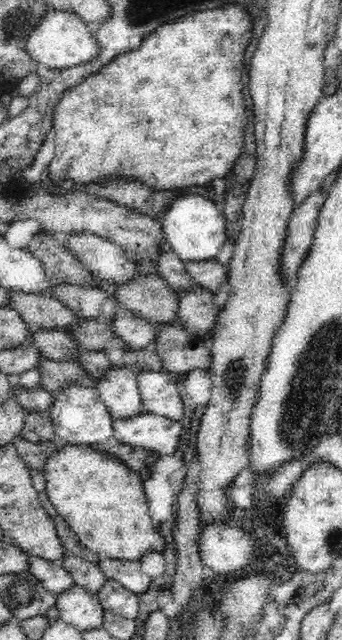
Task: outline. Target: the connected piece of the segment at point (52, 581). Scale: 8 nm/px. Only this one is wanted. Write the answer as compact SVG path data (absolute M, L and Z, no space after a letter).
M30 557L28 574L38 579L54 596L68 590L75 583L61 564L43 561L42 558Z

